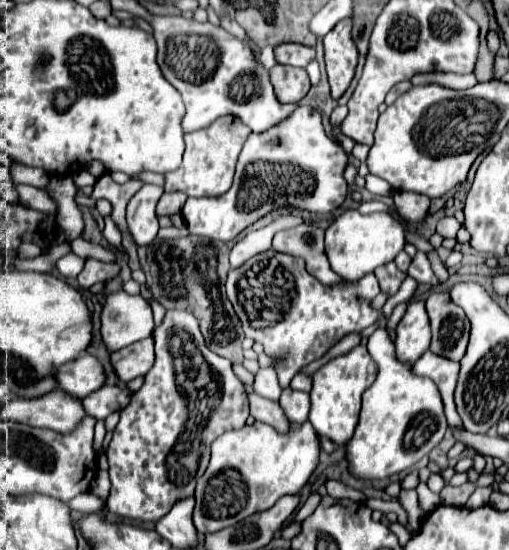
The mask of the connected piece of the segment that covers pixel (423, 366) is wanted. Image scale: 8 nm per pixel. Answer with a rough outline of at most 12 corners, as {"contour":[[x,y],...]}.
{"contour":[[424,352],[412,374],[430,378],[444,402],[446,420],[462,422],[454,406],[458,362]]}

